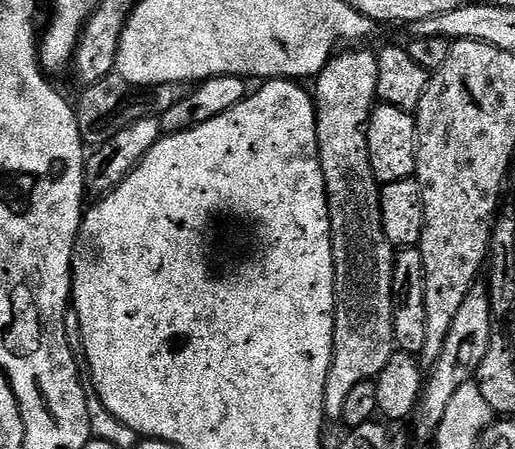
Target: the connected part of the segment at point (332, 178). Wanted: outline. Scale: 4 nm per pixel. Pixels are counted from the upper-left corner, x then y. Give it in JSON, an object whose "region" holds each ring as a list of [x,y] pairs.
{"region":[[[344,49],[333,54],[332,60],[321,69],[319,75],[315,76],[316,91],[314,87],[314,98],[316,100],[316,140],[318,141],[318,153],[322,165],[322,177],[326,185],[326,197],[328,198],[328,212],[332,222],[332,256],[334,257],[334,273],[336,274],[336,320],[334,321],[334,353],[330,373],[326,377],[326,393],[324,394],[324,409],[329,416],[339,416],[342,401],[350,394],[350,389],[367,379],[375,380],[377,375],[386,369],[386,361],[397,350],[396,338],[394,337],[394,325],[392,324],[392,261],[394,248],[382,229],[382,213],[380,212],[380,189],[381,184],[376,182],[374,169],[370,165],[370,153],[368,152],[368,118],[372,115],[372,108],[377,106],[378,96],[376,86],[378,85],[378,61],[373,52],[360,51],[364,49]]]}

